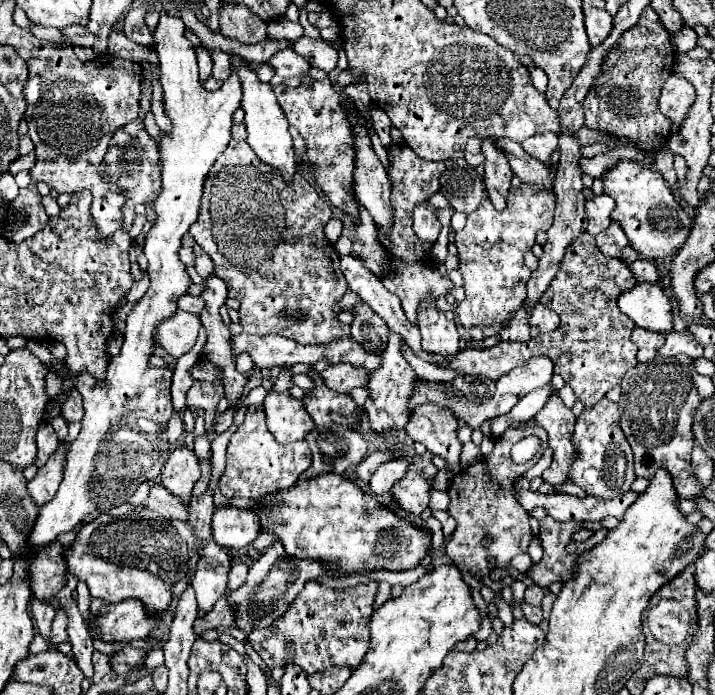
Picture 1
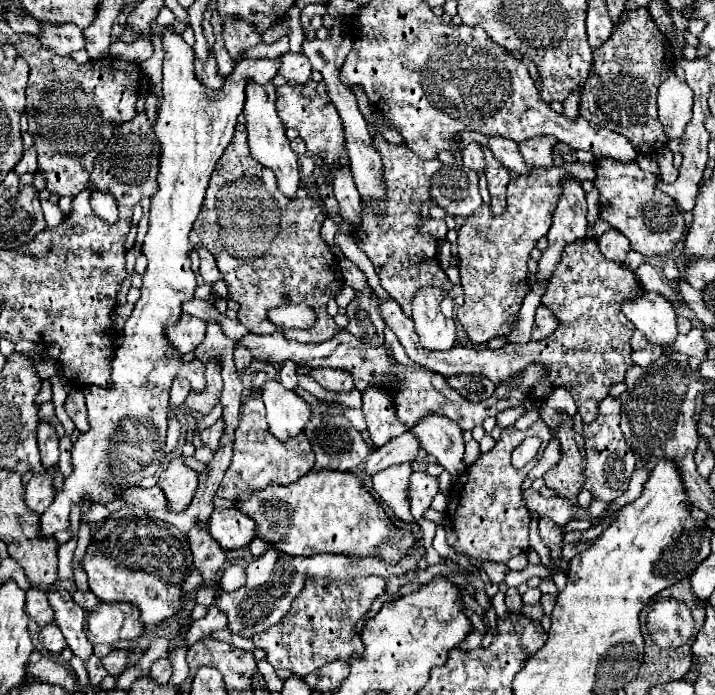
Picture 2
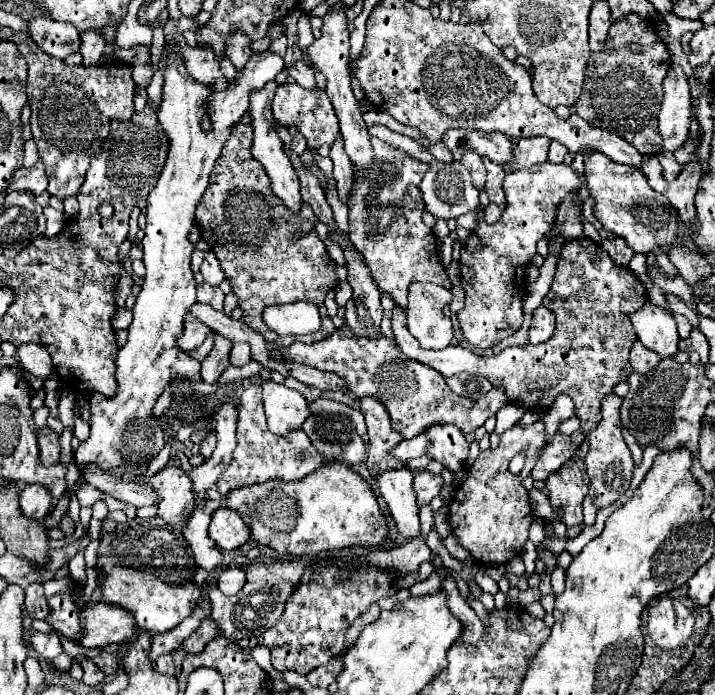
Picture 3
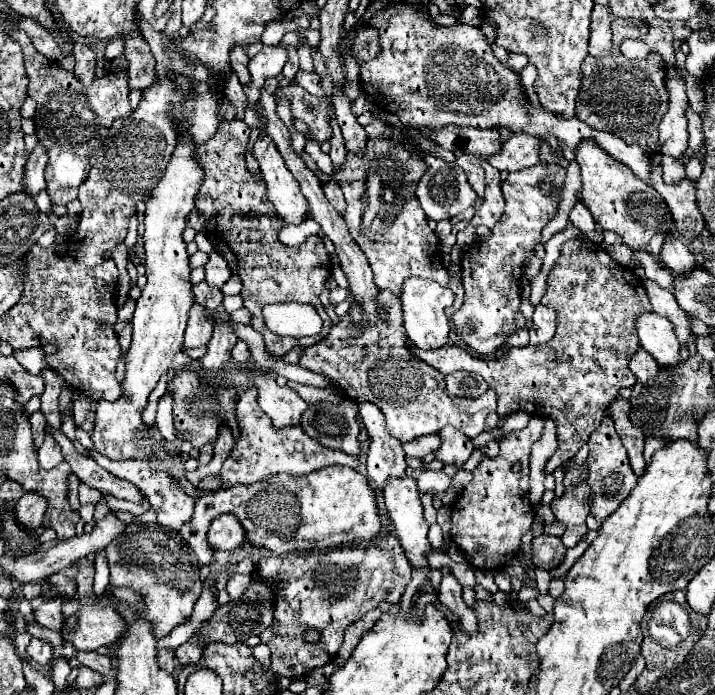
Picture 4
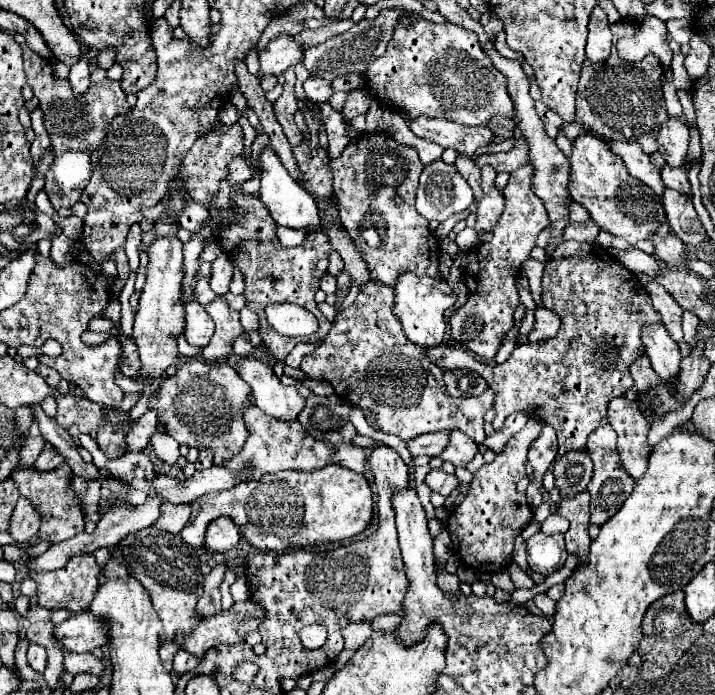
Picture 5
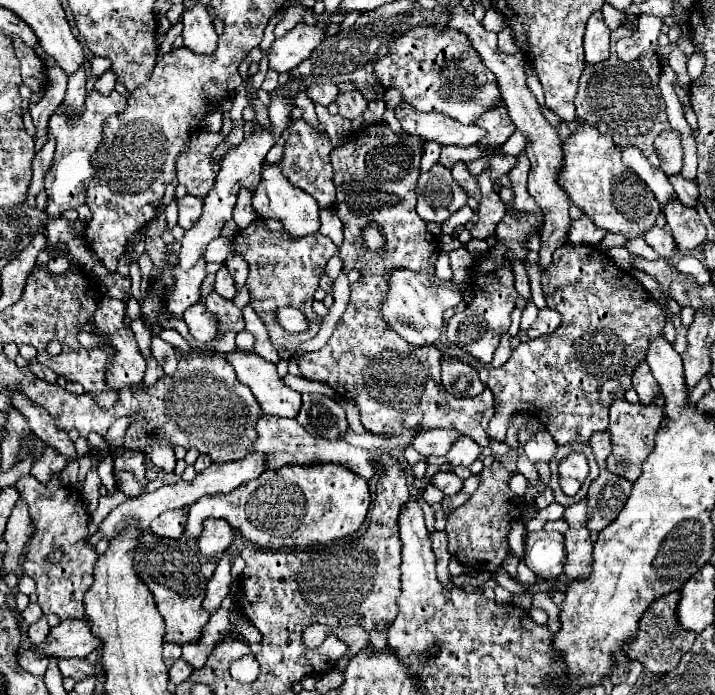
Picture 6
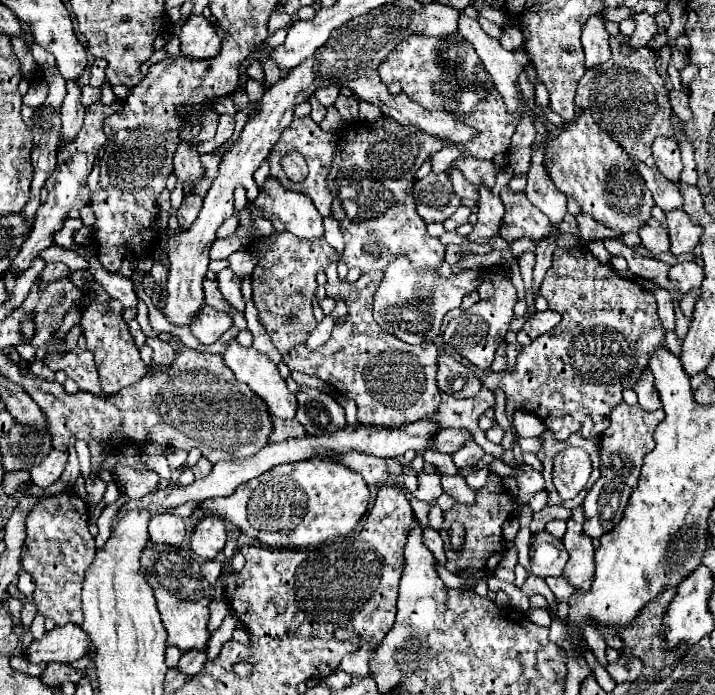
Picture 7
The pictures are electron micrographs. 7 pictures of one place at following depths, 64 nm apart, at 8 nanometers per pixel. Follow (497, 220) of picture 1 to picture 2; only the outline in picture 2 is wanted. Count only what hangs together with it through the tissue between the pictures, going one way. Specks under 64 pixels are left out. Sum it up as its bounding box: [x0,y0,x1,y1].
[456,158,598,344]

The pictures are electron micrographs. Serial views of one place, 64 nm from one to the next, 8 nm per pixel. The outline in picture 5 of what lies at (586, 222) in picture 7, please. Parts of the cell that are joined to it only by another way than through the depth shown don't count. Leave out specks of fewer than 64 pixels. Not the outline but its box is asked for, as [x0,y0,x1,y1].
[562,222,598,242]

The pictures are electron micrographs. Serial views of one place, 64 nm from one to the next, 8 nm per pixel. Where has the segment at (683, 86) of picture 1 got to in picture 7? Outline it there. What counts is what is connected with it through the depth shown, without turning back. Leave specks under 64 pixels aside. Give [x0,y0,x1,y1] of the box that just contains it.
[652,136,682,182]

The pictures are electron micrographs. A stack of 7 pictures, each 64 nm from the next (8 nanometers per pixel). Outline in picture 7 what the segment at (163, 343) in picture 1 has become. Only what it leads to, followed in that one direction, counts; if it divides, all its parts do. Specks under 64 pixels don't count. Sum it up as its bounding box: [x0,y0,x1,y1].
[190,304,232,344]

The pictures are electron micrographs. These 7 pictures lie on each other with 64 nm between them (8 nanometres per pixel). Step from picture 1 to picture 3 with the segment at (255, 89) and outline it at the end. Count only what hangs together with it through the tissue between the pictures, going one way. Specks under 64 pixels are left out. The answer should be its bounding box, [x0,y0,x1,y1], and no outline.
[248,84,302,212]

